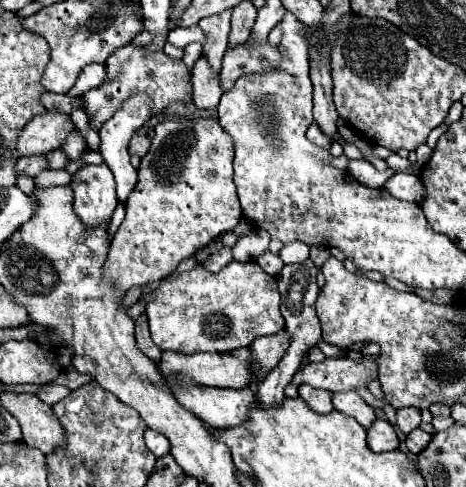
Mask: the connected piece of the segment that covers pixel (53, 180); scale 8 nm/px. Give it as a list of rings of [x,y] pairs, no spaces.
[[[45,169],[45,171],[43,171],[43,173],[39,173],[33,181],[35,181],[35,185],[37,185],[37,187],[45,189],[45,187],[69,185],[71,175],[69,175],[65,169],[61,169],[61,171],[51,171],[51,169]]]

